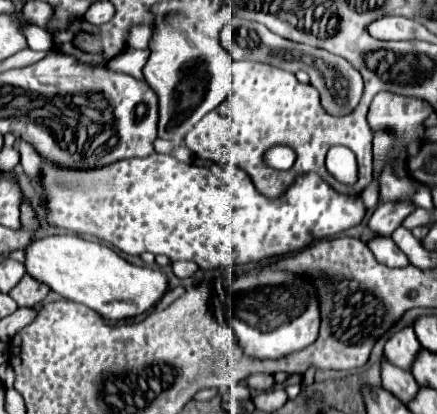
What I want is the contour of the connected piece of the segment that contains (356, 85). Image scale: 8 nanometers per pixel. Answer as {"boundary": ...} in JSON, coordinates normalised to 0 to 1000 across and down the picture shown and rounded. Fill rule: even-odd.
{"boundary":[[[540,41],[540,51],[531,60],[535,60],[535,99],[549,109],[549,118],[558,118],[563,143],[618,152],[618,157],[641,162],[641,167],[664,171],[664,176],[700,171],[709,181],[709,200],[732,225],[737,258],[746,263],[746,273],[783,283],[783,278],[805,273],[805,263],[819,254],[819,244],[828,234],[833,196],[828,196],[828,181],[792,143],[760,133],[760,128],[728,118],[728,114],[709,114],[709,109],[645,94],[632,80],[622,80],[613,65],[604,65],[600,56],[586,56],[586,51],[558,51],[558,46]]]}

